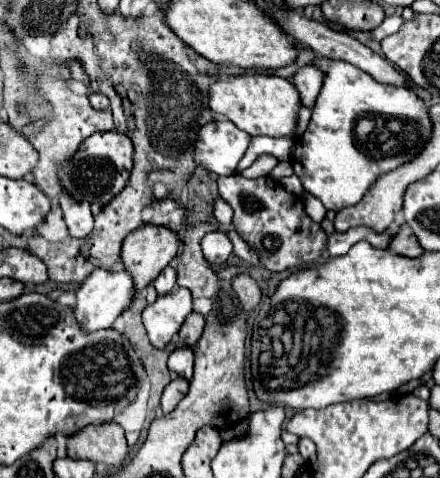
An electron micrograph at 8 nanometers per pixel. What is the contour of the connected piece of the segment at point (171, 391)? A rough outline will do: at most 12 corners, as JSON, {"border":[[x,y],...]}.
{"border":[[175,378],[161,396],[163,414],[171,410],[189,392],[185,378]]}

